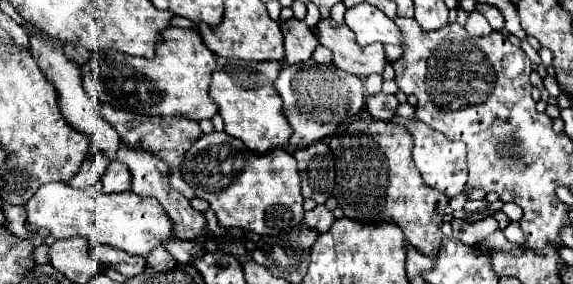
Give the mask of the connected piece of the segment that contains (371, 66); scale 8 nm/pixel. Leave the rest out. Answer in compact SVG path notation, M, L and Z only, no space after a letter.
M331 18L319 22L319 42L333 50L333 64L337 68L355 76L383 74L389 64L383 44L359 46L353 32Z

